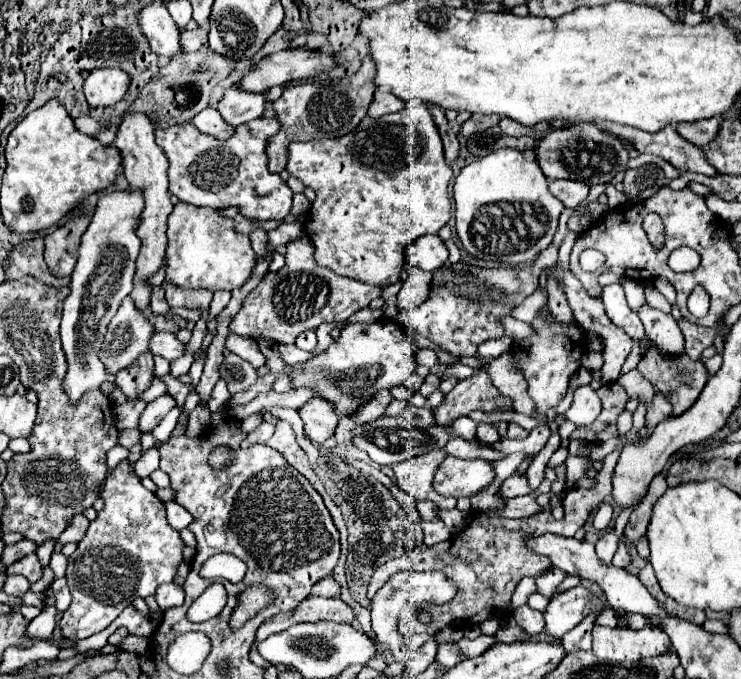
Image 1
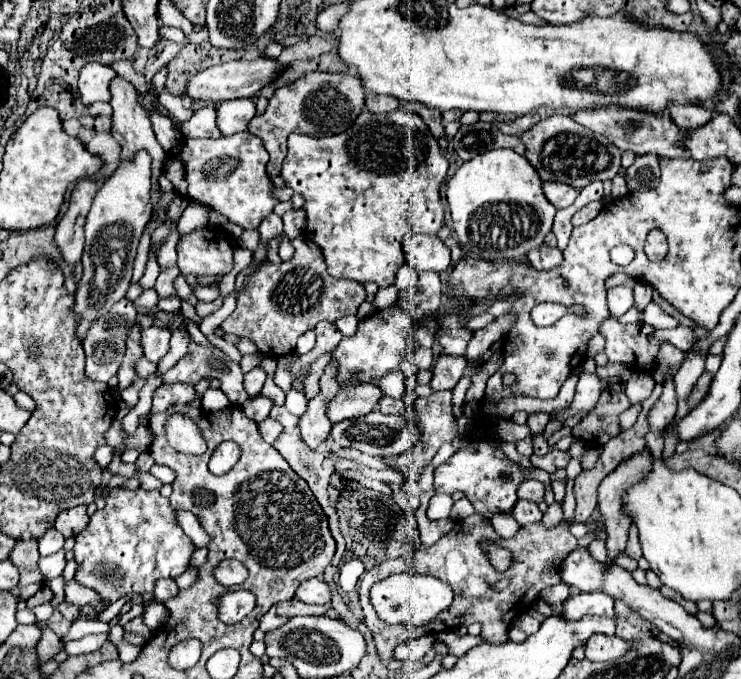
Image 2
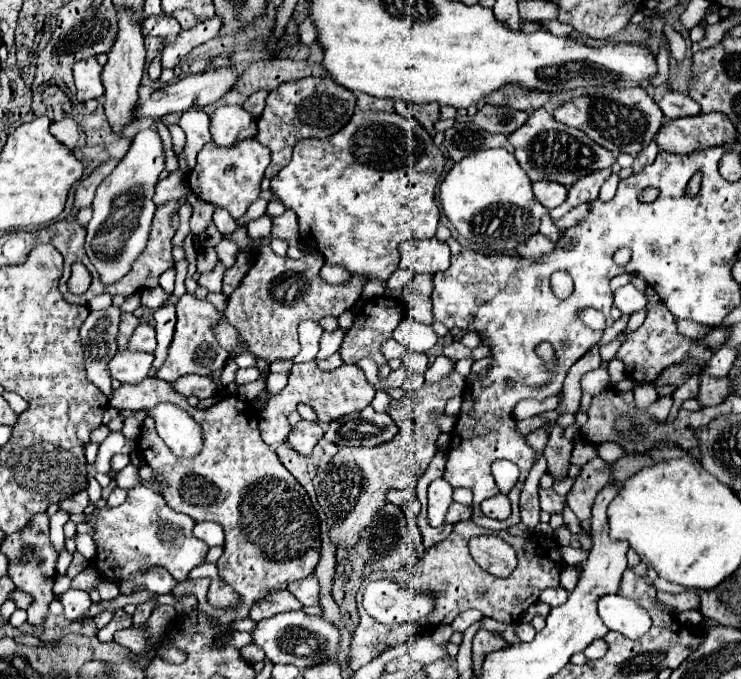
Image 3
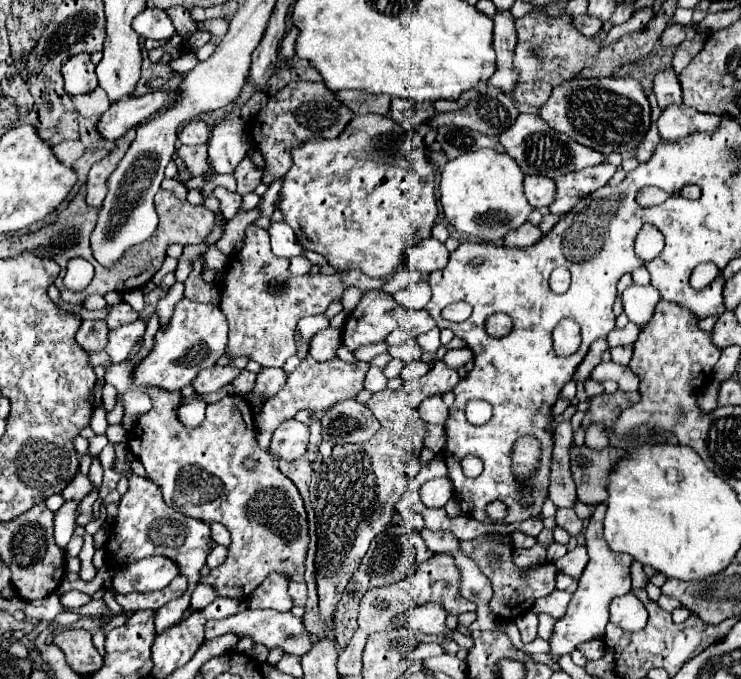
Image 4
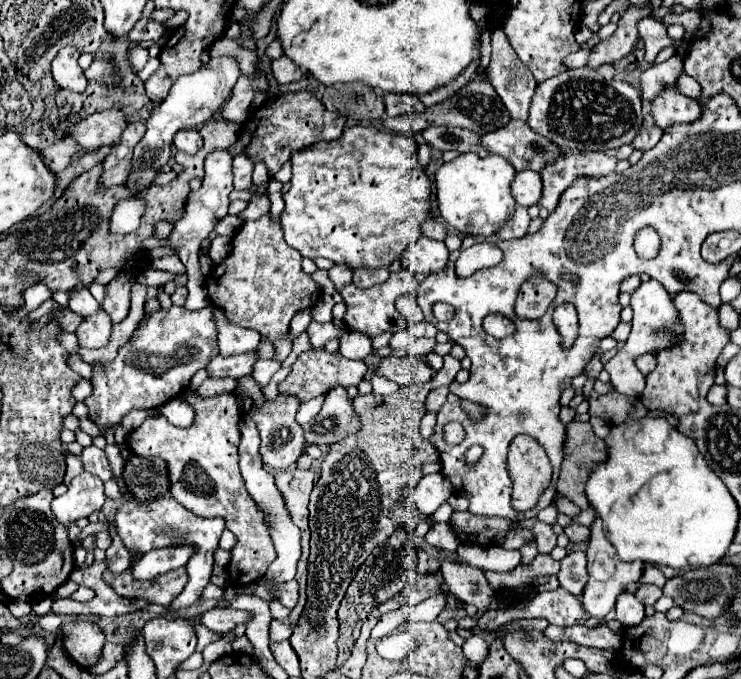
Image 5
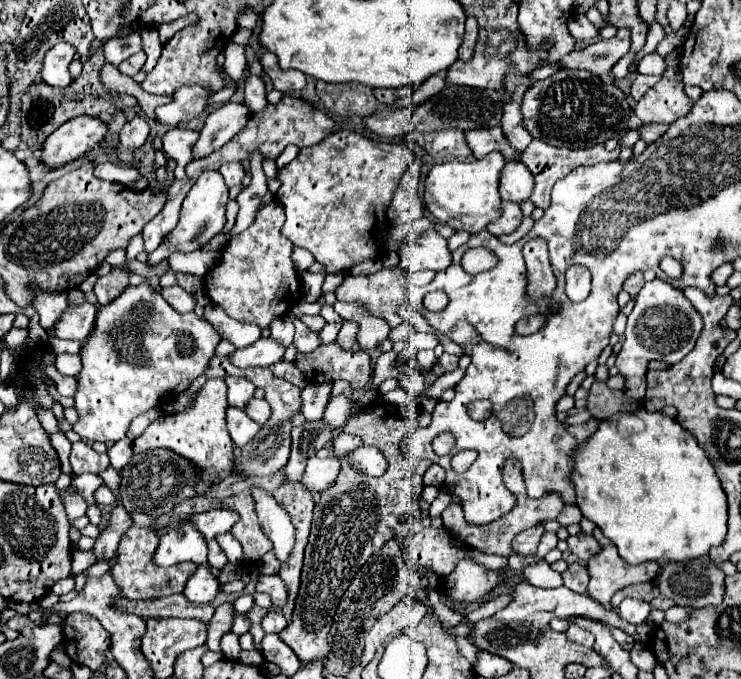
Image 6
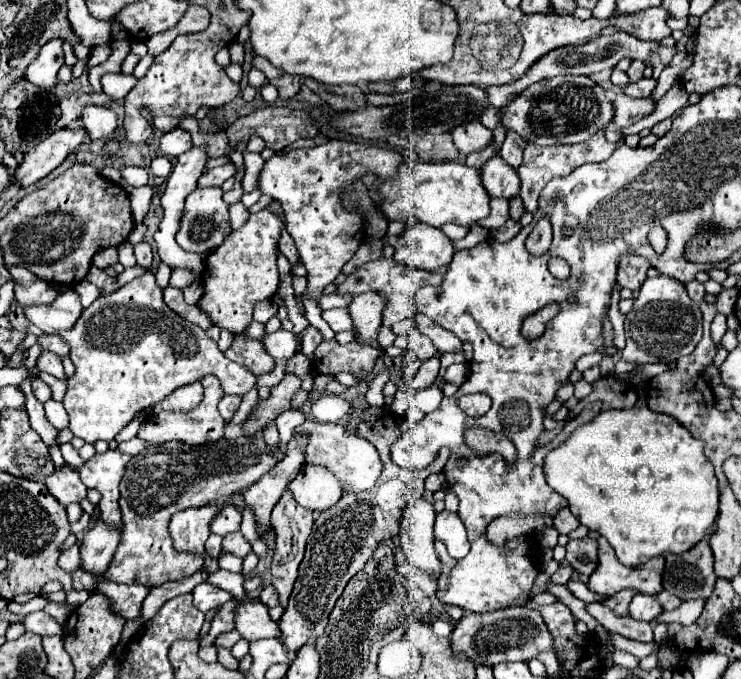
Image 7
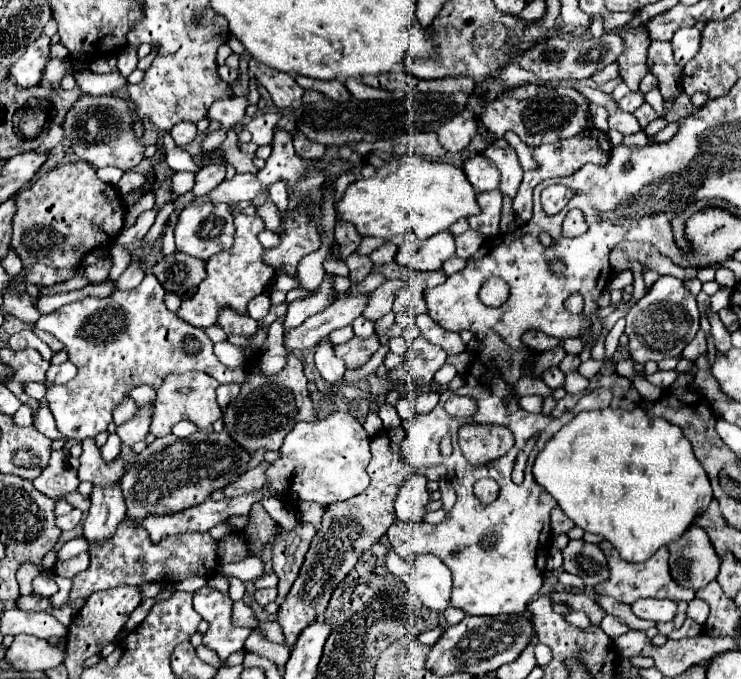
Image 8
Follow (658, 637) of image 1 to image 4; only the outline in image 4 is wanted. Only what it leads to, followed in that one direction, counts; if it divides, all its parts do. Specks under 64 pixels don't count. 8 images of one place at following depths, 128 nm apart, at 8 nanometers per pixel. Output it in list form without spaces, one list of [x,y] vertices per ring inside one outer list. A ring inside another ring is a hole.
[[[590,640],[590,642],[580,644],[578,650],[584,652],[586,660],[598,660],[604,654],[604,642],[602,640]]]

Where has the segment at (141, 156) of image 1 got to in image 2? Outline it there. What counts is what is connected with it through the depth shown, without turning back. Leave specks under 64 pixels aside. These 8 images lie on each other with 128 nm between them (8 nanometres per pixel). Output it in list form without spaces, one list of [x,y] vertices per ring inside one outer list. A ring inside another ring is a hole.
[[[116,76],[110,84],[110,106],[112,106],[112,136],[118,140],[118,144],[122,146],[122,160],[130,160],[138,150],[148,150],[148,154],[152,156],[152,204],[156,204],[158,200],[158,176],[162,172],[162,162],[166,158],[164,148],[158,144],[154,130],[152,130],[152,122],[148,118],[148,112],[144,110],[144,106],[138,102],[138,90],[134,88],[132,82]]]

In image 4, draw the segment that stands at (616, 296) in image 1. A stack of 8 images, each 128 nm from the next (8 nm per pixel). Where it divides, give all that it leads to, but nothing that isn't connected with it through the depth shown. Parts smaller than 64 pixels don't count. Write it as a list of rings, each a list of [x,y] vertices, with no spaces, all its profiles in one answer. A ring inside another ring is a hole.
[[[648,284],[648,286],[630,286],[628,290],[622,292],[622,302],[624,302],[624,312],[634,322],[638,328],[644,328],[648,320],[652,320],[652,312],[660,300],[658,290]]]

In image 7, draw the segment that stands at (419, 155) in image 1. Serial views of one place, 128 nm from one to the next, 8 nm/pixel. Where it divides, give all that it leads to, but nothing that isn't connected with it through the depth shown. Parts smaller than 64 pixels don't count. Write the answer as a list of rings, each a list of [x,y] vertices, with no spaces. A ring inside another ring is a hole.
[[[328,140],[316,148],[278,152],[264,162],[258,176],[258,190],[282,204],[288,232],[296,242],[300,262],[308,270],[308,286],[302,296],[296,296],[298,302],[304,302],[304,298],[318,302],[324,288],[336,280],[362,242],[360,214],[342,208],[340,196],[344,188],[364,174],[376,174],[378,180],[396,176],[400,162],[402,156],[394,150],[344,140]]]

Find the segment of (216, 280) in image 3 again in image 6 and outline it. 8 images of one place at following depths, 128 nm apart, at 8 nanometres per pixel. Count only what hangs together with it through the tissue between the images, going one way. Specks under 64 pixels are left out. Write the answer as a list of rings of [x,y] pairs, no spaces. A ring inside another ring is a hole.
[[[250,152],[248,162],[250,162],[250,172],[252,172],[252,182],[236,198],[238,204],[240,204],[240,210],[238,210],[236,226],[230,230],[230,238],[252,224],[252,220],[256,218],[256,212],[260,208],[260,202],[262,202],[264,194],[268,192],[266,176],[262,172],[262,156],[260,156],[260,152]]]

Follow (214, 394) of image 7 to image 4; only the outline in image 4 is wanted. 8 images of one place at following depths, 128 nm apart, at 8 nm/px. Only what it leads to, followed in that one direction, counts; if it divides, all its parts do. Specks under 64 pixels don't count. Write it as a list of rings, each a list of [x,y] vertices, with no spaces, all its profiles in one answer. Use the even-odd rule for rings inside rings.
[[[152,388],[150,396],[154,408],[144,414],[128,434],[130,452],[142,460],[148,478],[162,488],[168,506],[182,512],[184,516],[192,516],[204,522],[220,522],[232,534],[228,558],[224,560],[224,564],[214,568],[208,578],[202,578],[202,582],[214,586],[218,596],[246,600],[262,584],[268,572],[278,570],[290,580],[304,574],[304,558],[308,552],[304,502],[294,484],[274,466],[274,456],[258,446],[254,432],[254,414],[248,400],[242,396],[226,396],[214,404],[208,404],[204,422],[198,428],[186,428],[176,418],[180,392],[164,392],[160,388]],[[248,456],[258,460],[258,468],[252,472],[242,466],[244,458]]]

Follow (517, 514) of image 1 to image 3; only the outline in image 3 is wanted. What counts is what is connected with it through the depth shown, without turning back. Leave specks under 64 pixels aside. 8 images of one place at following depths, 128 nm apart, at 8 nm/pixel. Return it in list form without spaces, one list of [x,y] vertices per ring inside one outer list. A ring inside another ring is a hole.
[[[538,456],[528,478],[526,478],[526,482],[524,482],[522,494],[520,494],[520,514],[522,514],[522,522],[528,528],[534,528],[538,524],[538,518],[540,518],[538,484],[540,484],[540,476],[544,472],[546,472],[546,460],[542,456]]]

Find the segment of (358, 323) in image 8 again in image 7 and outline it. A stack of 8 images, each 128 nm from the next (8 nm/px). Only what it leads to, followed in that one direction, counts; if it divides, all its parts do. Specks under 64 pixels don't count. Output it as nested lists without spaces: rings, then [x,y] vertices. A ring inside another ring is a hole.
[[[344,308],[324,310],[324,312],[322,312],[322,318],[330,324],[330,328],[332,328],[334,332],[340,332],[340,330],[352,330],[352,332],[354,332],[352,318],[348,316],[348,312],[346,312]]]

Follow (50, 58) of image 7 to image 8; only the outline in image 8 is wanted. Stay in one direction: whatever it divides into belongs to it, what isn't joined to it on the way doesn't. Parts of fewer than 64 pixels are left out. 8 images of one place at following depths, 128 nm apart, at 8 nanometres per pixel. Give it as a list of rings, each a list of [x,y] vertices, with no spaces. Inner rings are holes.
[[[42,34],[26,48],[24,56],[20,56],[20,60],[8,72],[16,84],[30,88],[40,82],[42,68],[46,66],[48,60],[50,60],[50,38]]]

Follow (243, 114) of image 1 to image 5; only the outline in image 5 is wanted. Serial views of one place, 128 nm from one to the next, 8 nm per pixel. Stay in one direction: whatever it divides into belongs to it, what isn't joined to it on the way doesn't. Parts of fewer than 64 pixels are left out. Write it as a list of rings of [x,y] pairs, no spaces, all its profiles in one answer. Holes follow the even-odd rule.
[[[220,150],[220,152],[208,154],[206,164],[204,164],[202,186],[198,190],[190,192],[182,218],[174,224],[170,236],[166,238],[166,248],[176,250],[178,258],[182,260],[182,264],[188,270],[188,284],[186,284],[186,288],[188,288],[188,300],[184,304],[188,310],[200,310],[200,308],[208,306],[208,292],[206,292],[204,276],[202,276],[200,264],[198,264],[198,248],[200,248],[200,242],[204,238],[208,238],[208,234],[214,230],[214,226],[228,214],[228,204],[230,204],[228,194],[234,190],[230,166],[232,166],[232,156],[230,156],[228,150]]]

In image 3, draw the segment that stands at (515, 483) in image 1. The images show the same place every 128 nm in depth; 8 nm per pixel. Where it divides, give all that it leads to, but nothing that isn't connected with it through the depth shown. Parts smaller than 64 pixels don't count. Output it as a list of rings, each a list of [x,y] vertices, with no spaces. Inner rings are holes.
[[[540,488],[540,504],[542,504],[542,510],[544,510],[544,512],[562,514],[562,510],[564,510],[564,506],[566,506],[566,496],[556,494],[554,490],[542,490],[542,488]]]

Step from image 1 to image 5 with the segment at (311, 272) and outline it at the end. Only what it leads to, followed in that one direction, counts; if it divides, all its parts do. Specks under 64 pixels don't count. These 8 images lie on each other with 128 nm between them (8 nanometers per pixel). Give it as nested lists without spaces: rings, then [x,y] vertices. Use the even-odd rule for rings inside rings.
[[[268,212],[258,220],[242,224],[232,240],[232,252],[206,278],[208,296],[214,306],[222,308],[230,322],[254,328],[264,338],[270,338],[276,346],[276,360],[284,360],[290,354],[292,344],[280,340],[280,336],[288,332],[292,316],[302,308],[314,306],[320,294],[318,284],[302,272],[300,262],[300,252],[290,248],[282,236],[280,220],[274,220]],[[356,268],[354,270],[354,282],[360,288],[370,288],[370,286],[374,286],[378,282],[388,280],[388,276],[390,276],[388,268],[376,268],[376,270],[372,270],[372,268]]]

